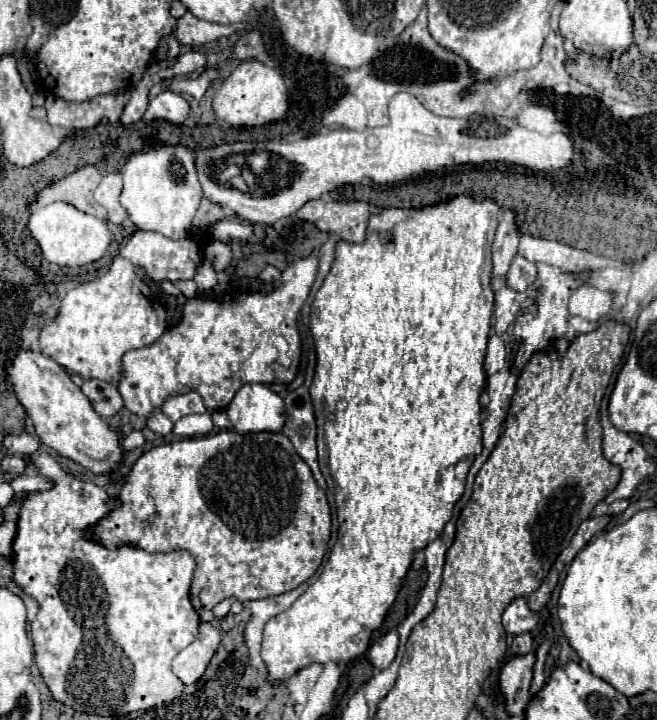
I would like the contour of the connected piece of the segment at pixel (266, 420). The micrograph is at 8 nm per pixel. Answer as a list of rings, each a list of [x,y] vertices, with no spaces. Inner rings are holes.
[[[261,383],[243,385],[227,405],[227,415],[237,433],[279,433],[285,425],[283,399]]]

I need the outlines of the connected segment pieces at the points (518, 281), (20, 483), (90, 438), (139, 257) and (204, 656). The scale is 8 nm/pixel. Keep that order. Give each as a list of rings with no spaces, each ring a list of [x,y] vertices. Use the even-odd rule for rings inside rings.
[[[517,255],[507,273],[507,287],[515,289],[515,291],[525,291],[535,281],[535,277],[537,277],[535,263]]]
[[[35,475],[35,477],[15,477],[11,481],[11,487],[15,489],[17,499],[23,499],[25,495],[35,493],[35,491],[47,491],[47,489],[51,489],[51,485],[53,483],[47,477],[39,477],[39,475]]]
[[[19,351],[7,369],[9,383],[15,389],[19,403],[31,417],[39,439],[55,449],[59,455],[69,457],[93,473],[109,473],[119,467],[123,457],[121,435],[111,431],[107,423],[95,413],[83,391],[73,385],[69,373],[51,357],[35,351]]]
[[[135,231],[129,243],[121,249],[121,255],[129,259],[133,265],[139,265],[147,271],[147,275],[155,281],[179,281],[179,279],[193,279],[195,269],[201,261],[201,245],[191,237],[183,237],[179,241],[167,239],[159,233],[151,231]]]
[[[201,623],[197,639],[177,653],[177,657],[173,659],[173,673],[185,685],[193,685],[205,673],[213,653],[219,647],[219,637],[221,631],[217,627],[213,627],[211,623]]]

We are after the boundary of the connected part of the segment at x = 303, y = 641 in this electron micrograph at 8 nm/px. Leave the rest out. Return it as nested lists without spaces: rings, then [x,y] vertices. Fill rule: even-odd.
[[[455,195],[447,201],[439,201],[439,203],[433,203],[433,205],[425,205],[421,209],[381,209],[379,213],[371,213],[369,217],[369,225],[367,225],[367,237],[363,243],[347,243],[347,241],[337,241],[335,245],[335,259],[331,263],[331,271],[329,275],[325,277],[321,289],[317,291],[313,303],[311,303],[311,321],[309,321],[309,327],[311,327],[311,335],[313,335],[313,341],[315,341],[315,353],[317,353],[317,367],[315,367],[315,377],[313,377],[313,383],[311,383],[311,399],[313,399],[313,405],[315,405],[315,417],[317,417],[317,449],[319,453],[327,453],[327,465],[331,469],[331,477],[335,481],[335,503],[337,503],[337,515],[339,515],[339,521],[341,521],[341,526],[338,532],[339,541],[337,545],[333,547],[331,555],[329,555],[329,561],[327,565],[323,567],[323,573],[319,575],[319,579],[307,587],[307,591],[283,613],[275,615],[267,625],[265,625],[265,633],[263,633],[263,649],[261,649],[261,657],[267,665],[267,671],[269,671],[269,677],[271,681],[285,681],[289,679],[293,673],[297,673],[299,669],[311,665],[311,663],[329,663],[329,661],[337,661],[337,663],[350,663],[355,657],[359,655],[364,655],[371,642],[371,633],[373,629],[377,629],[381,623],[383,623],[383,617],[387,613],[387,609],[391,607],[391,603],[395,601],[397,597],[397,591],[401,587],[401,581],[403,577],[407,575],[409,567],[411,567],[411,561],[413,561],[413,555],[415,555],[415,549],[423,549],[427,547],[431,541],[435,541],[441,533],[443,533],[443,527],[445,523],[449,521],[451,517],[451,511],[453,511],[453,505],[455,501],[463,495],[465,491],[465,477],[467,477],[467,471],[469,467],[473,465],[473,455],[481,451],[481,403],[479,403],[479,395],[485,387],[485,371],[483,371],[483,359],[485,359],[485,353],[487,353],[487,341],[489,341],[489,331],[491,331],[491,313],[493,313],[493,289],[491,289],[491,243],[493,243],[493,237],[495,237],[495,229],[497,229],[497,223],[499,223],[499,205],[485,197],[485,199],[477,199],[477,197],[471,197],[471,195]],[[329,413],[335,415],[333,421],[329,421]]]

